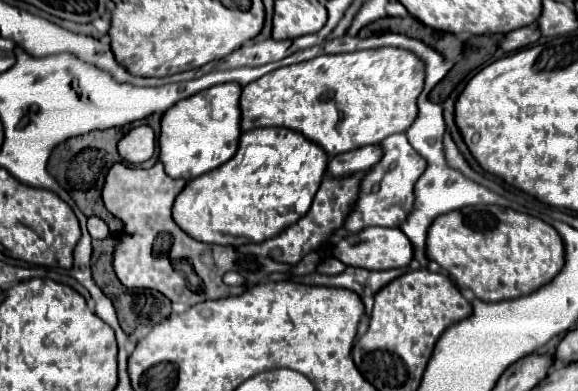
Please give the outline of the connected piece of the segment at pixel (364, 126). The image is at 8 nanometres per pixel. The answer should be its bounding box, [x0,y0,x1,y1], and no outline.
[241,47,425,157]

